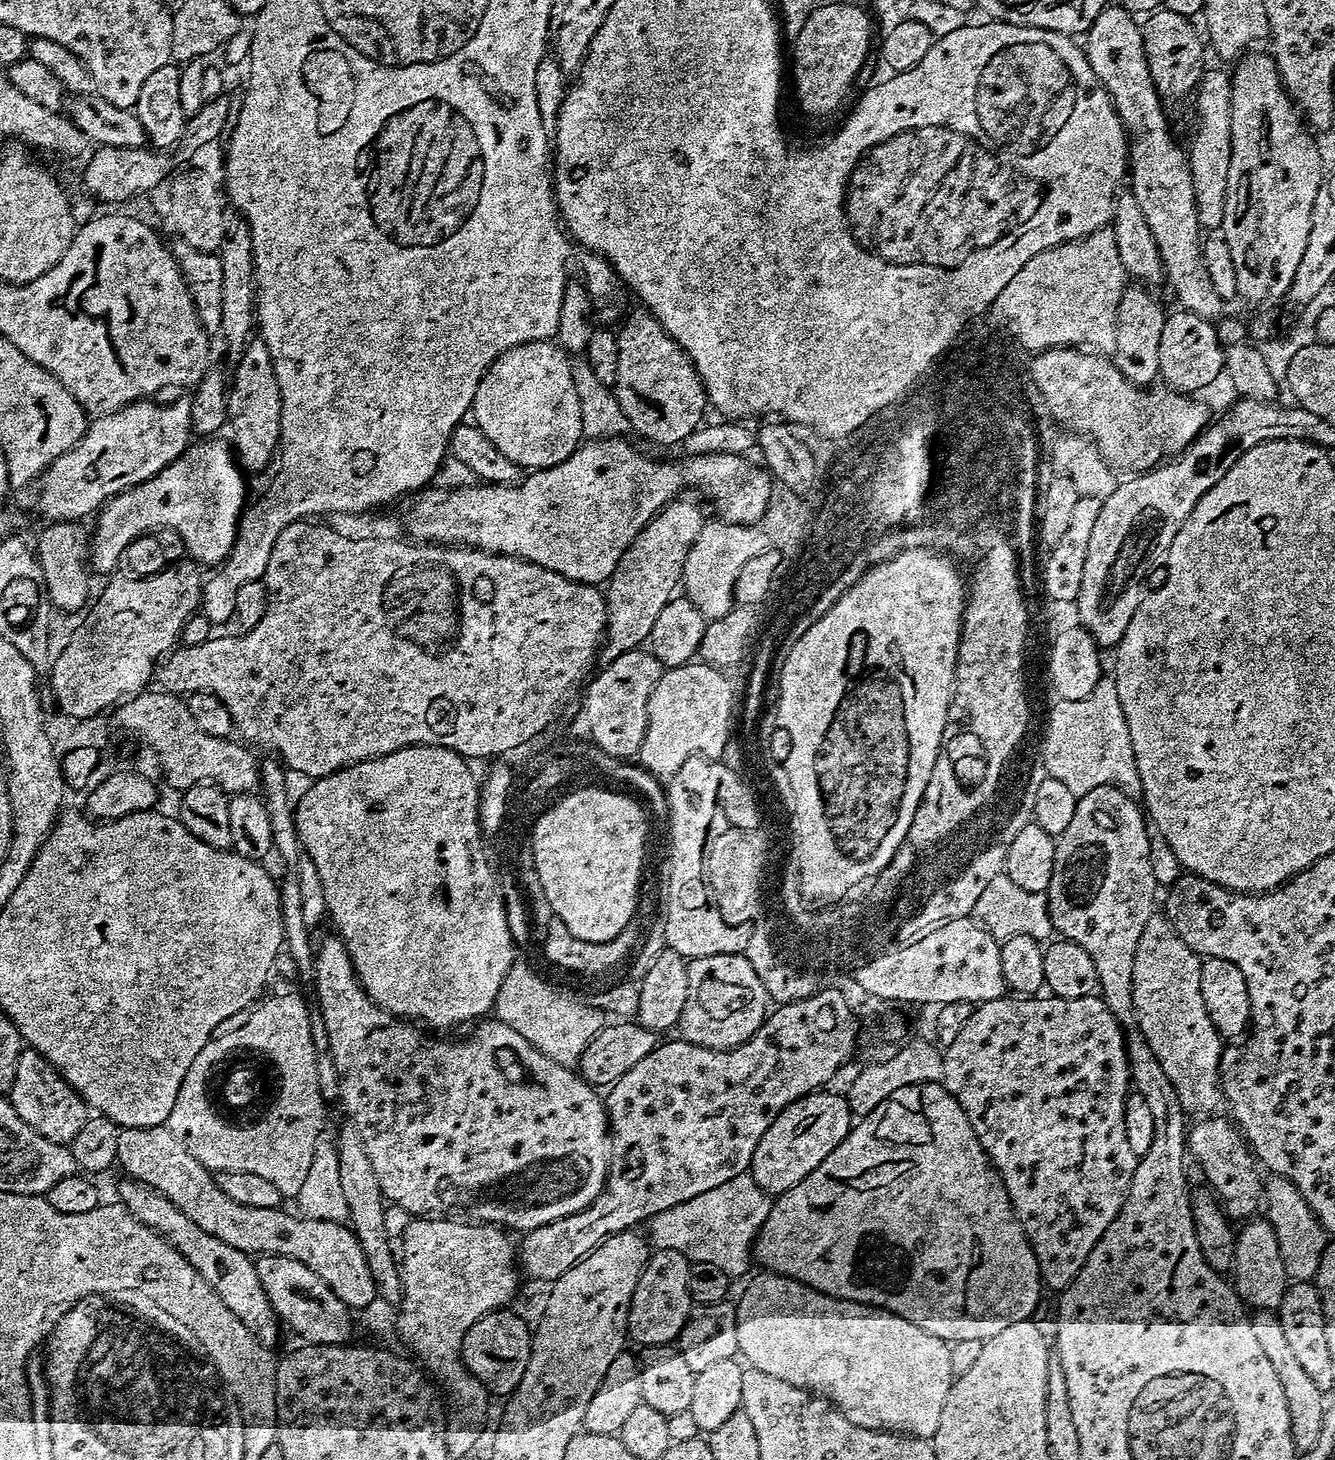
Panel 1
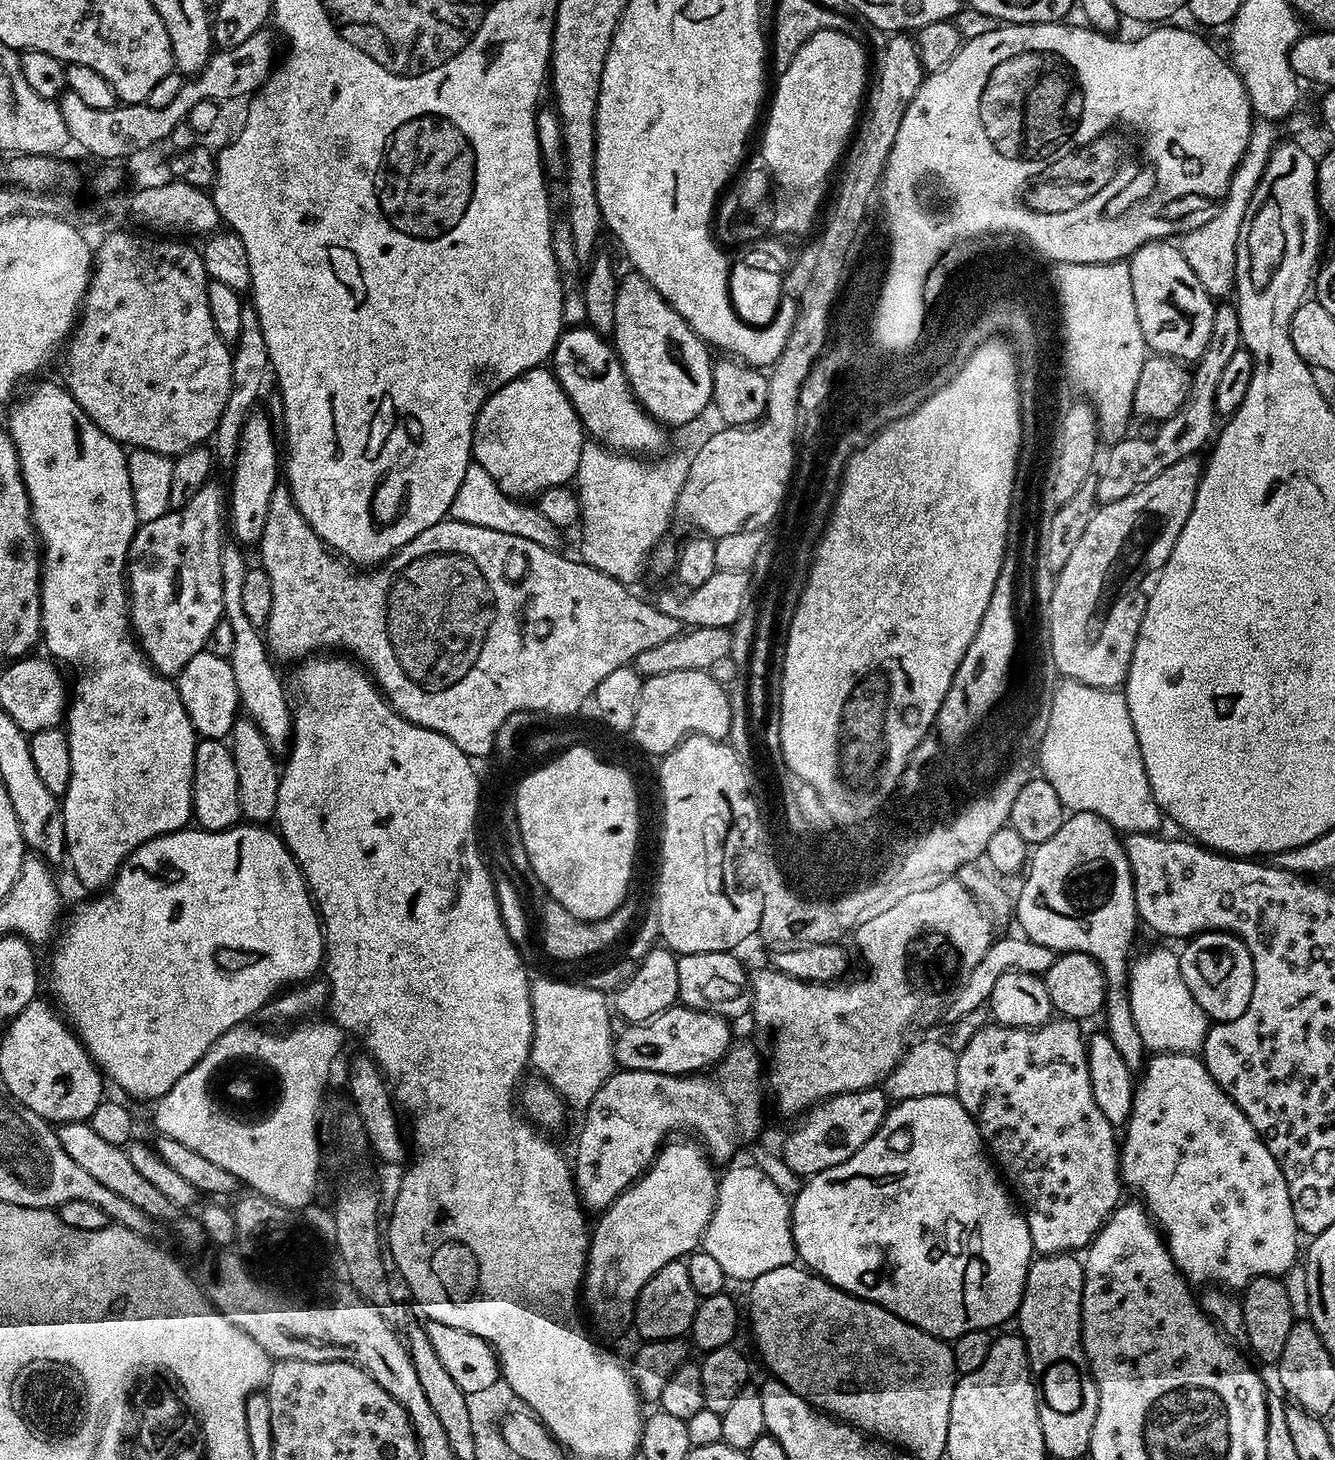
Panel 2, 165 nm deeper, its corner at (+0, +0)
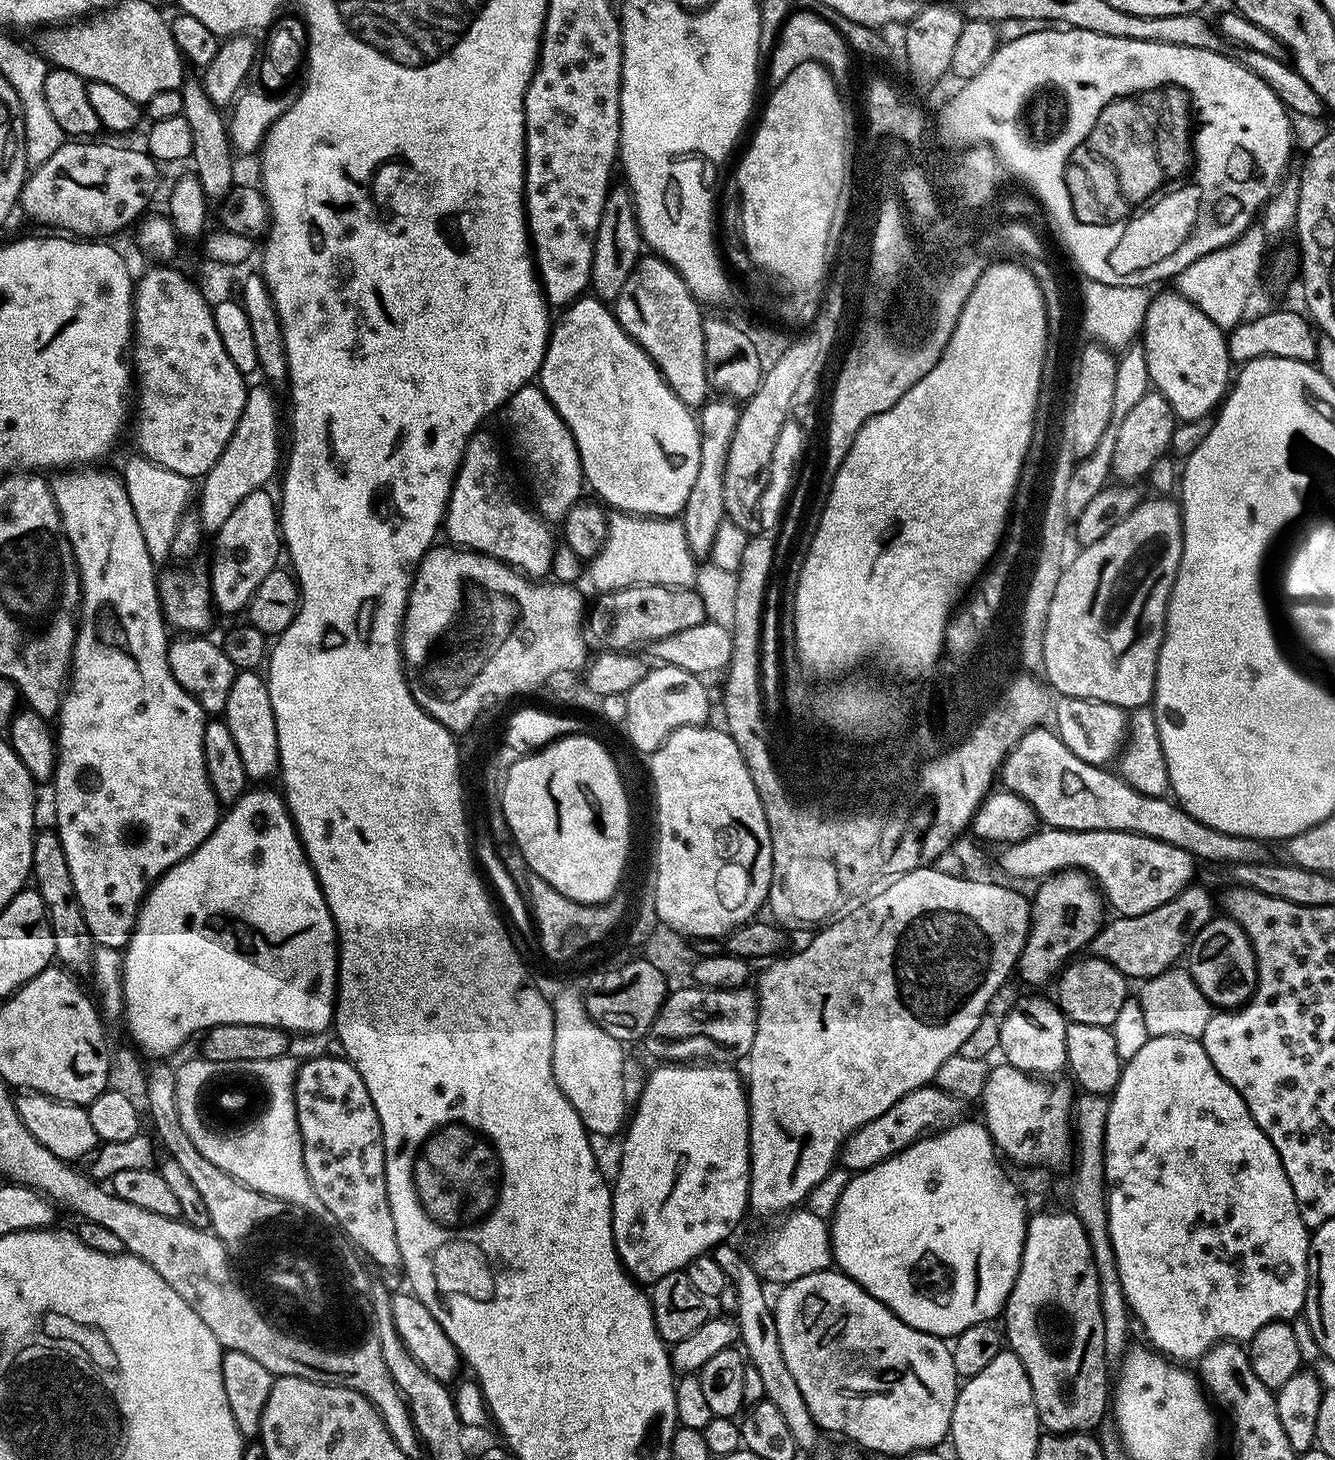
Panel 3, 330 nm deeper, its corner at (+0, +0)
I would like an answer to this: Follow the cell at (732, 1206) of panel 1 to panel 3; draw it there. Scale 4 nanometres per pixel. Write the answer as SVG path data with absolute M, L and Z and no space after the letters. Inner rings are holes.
M801 1206L789 1211L780 1222L781 1224L757 1246L756 1253L751 1253L750 1256L754 1270L761 1280L769 1285L783 1286L798 1278L806 1278L806 1274L823 1272L833 1267L830 1224L825 1217Z

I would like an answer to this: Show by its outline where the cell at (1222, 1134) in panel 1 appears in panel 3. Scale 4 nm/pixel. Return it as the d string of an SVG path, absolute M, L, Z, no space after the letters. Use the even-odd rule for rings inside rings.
M1153 1036L1142 1046L1142 1050L1139 1050L1138 1054L1135 1054L1129 1060L1123 1061L1120 1077L1118 1078L1118 1086L1110 1093L1108 1101L1104 1158L1105 1186L1108 1198L1108 1229L1110 1230L1110 1242L1114 1250L1114 1258L1118 1262L1118 1278L1122 1282L1122 1290L1128 1303L1129 1313L1134 1317L1135 1323L1136 1320L1140 1323L1140 1328L1144 1331L1145 1338L1148 1339L1145 1341L1151 1347L1155 1348L1157 1352L1161 1352L1162 1355L1168 1357L1173 1362L1188 1362L1184 1360L1196 1362L1222 1340L1247 1342L1251 1340L1254 1334L1258 1334L1258 1330L1262 1326L1266 1326L1275 1320L1291 1321L1293 1319L1292 1316L1299 1317L1303 1313L1304 1303L1306 1302L1306 1290L1308 1289L1310 1229L1302 1222L1302 1214L1298 1214L1298 1202L1294 1198L1294 1190L1290 1186L1290 1178L1286 1178L1286 1170L1282 1166L1282 1158L1278 1158L1278 1150L1274 1150L1270 1138L1266 1138L1266 1134L1262 1134L1258 1122L1254 1122L1254 1118L1250 1114L1246 1102L1242 1102L1242 1094L1238 1094L1238 1090L1234 1090L1234 1086L1230 1086L1230 1082L1226 1082L1226 1078L1222 1078L1222 1074L1218 1074L1218 1070L1214 1070L1214 1062L1210 1062L1210 1054L1206 1054L1203 1043L1199 1039L1190 1036Z

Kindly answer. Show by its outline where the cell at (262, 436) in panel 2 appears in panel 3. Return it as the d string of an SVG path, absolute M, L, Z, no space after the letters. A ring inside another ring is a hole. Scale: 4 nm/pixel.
M268 490L248 494L238 502L234 514L222 522L214 534L216 549L212 552L212 602L217 609L224 612L243 613L247 609L254 590L278 566L276 560L282 556L282 537L278 519L278 504Z

